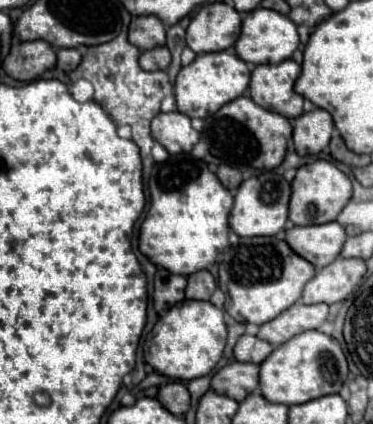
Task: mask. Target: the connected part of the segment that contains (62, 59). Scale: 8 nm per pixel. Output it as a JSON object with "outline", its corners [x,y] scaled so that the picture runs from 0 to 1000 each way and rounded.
{"outline":[[[164,113],[147,127],[153,127],[153,160],[164,160],[169,170],[190,170],[217,146],[217,123],[206,113]]]}

